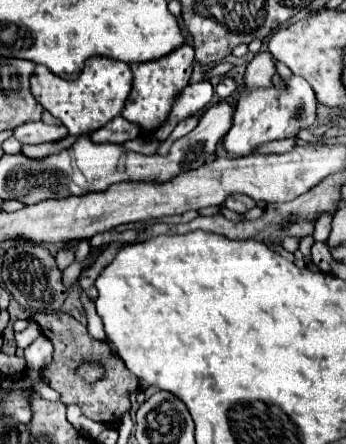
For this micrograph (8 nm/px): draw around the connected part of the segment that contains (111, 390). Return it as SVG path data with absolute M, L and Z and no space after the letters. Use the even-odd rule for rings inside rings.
M34 313L32 321L40 325L42 333L54 345L54 359L48 365L44 379L48 379L48 385L60 393L62 403L78 405L82 413L94 421L120 423L124 413L130 411L130 395L138 391L140 381L126 369L124 361L118 359L118 355L112 351L112 345L92 339L86 327L68 313ZM84 361L92 361L104 367L104 377L100 377L98 381L84 381L84 377L80 377L78 373L78 365Z

